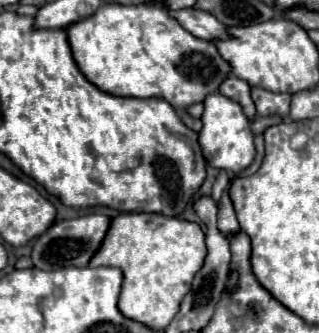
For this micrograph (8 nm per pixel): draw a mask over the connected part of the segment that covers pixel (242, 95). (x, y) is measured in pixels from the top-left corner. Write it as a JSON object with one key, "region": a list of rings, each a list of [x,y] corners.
{"region":[[[229,75],[221,85],[219,85],[219,91],[225,95],[225,97],[231,97],[233,101],[239,101],[247,113],[247,117],[255,119],[255,105],[251,101],[251,95],[249,95],[249,83],[239,79],[239,77],[233,77]]]}

